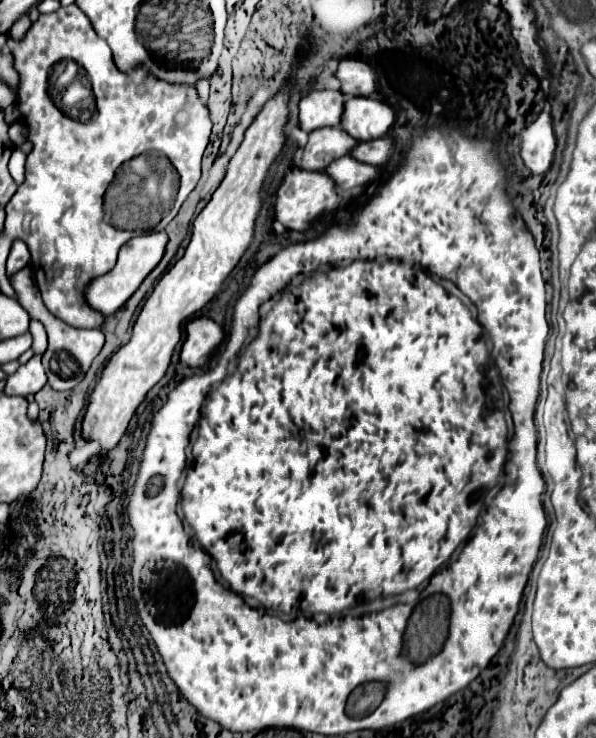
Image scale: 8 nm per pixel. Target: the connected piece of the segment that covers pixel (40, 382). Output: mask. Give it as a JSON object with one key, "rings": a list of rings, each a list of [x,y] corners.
{"rings":[[[33,356],[27,364],[19,366],[17,372],[7,376],[5,382],[7,382],[5,394],[9,394],[9,396],[27,398],[29,394],[37,394],[47,384],[47,376],[41,366],[41,356]]]}

